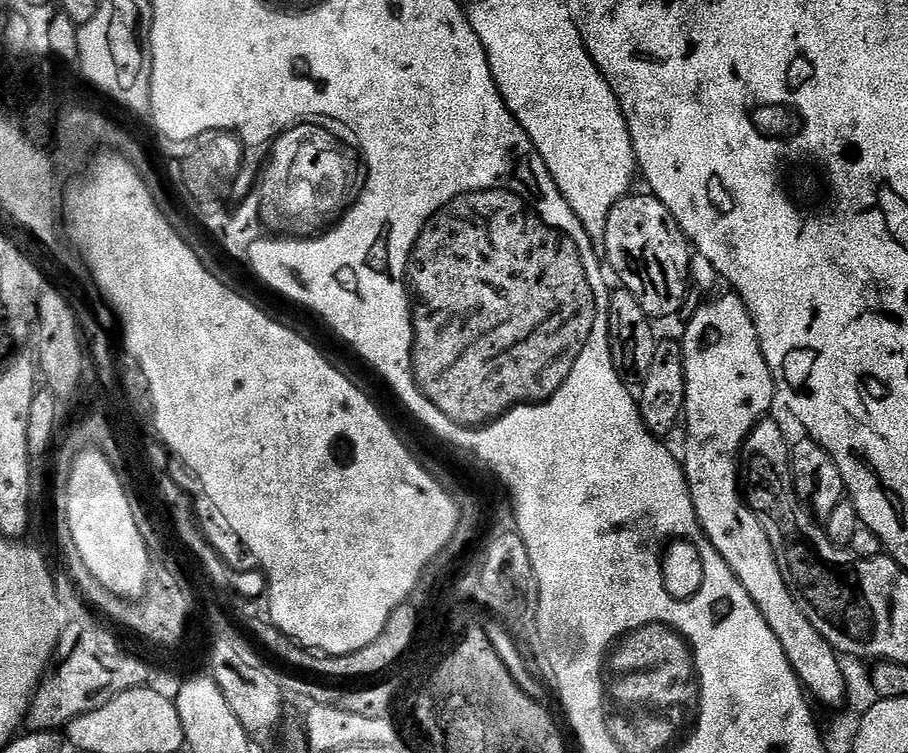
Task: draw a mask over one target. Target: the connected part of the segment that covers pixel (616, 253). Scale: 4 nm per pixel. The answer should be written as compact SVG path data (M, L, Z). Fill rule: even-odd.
M651 194L636 195L624 196L610 210L602 247L608 255L609 266L620 279L619 283L638 298L638 306L642 306L647 316L675 317L684 299L690 295L688 263L693 253L687 236L670 210L666 210L666 206L662 206L662 202Z

